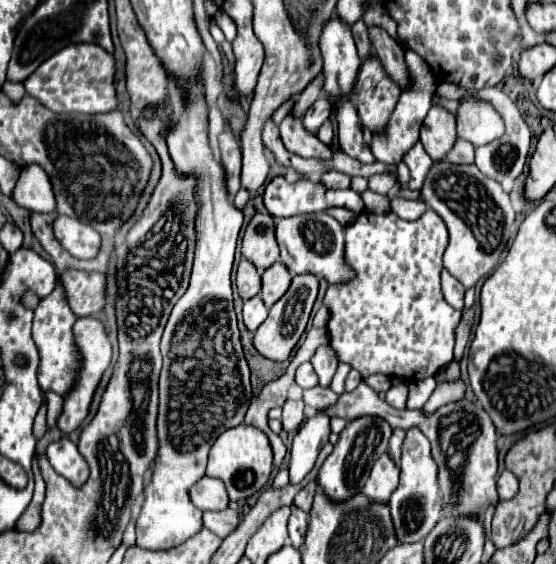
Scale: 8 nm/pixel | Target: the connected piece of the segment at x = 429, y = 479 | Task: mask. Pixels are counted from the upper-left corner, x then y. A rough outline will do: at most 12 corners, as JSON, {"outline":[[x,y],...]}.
{"outline":[[409,428],[389,502],[397,544],[441,520],[429,440]]}

